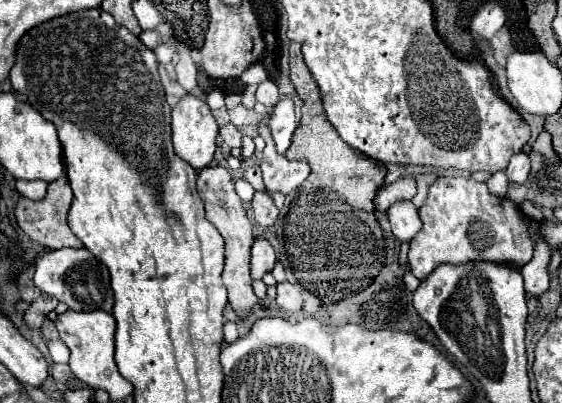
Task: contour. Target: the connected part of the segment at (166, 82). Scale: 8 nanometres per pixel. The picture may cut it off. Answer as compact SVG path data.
M161 69L161 83L163 83L163 87L165 87L165 95L167 95L167 103L171 105L171 107L175 107L177 105L177 101L185 95L185 89L177 83L177 81L173 81L173 79L169 79L169 75Z

